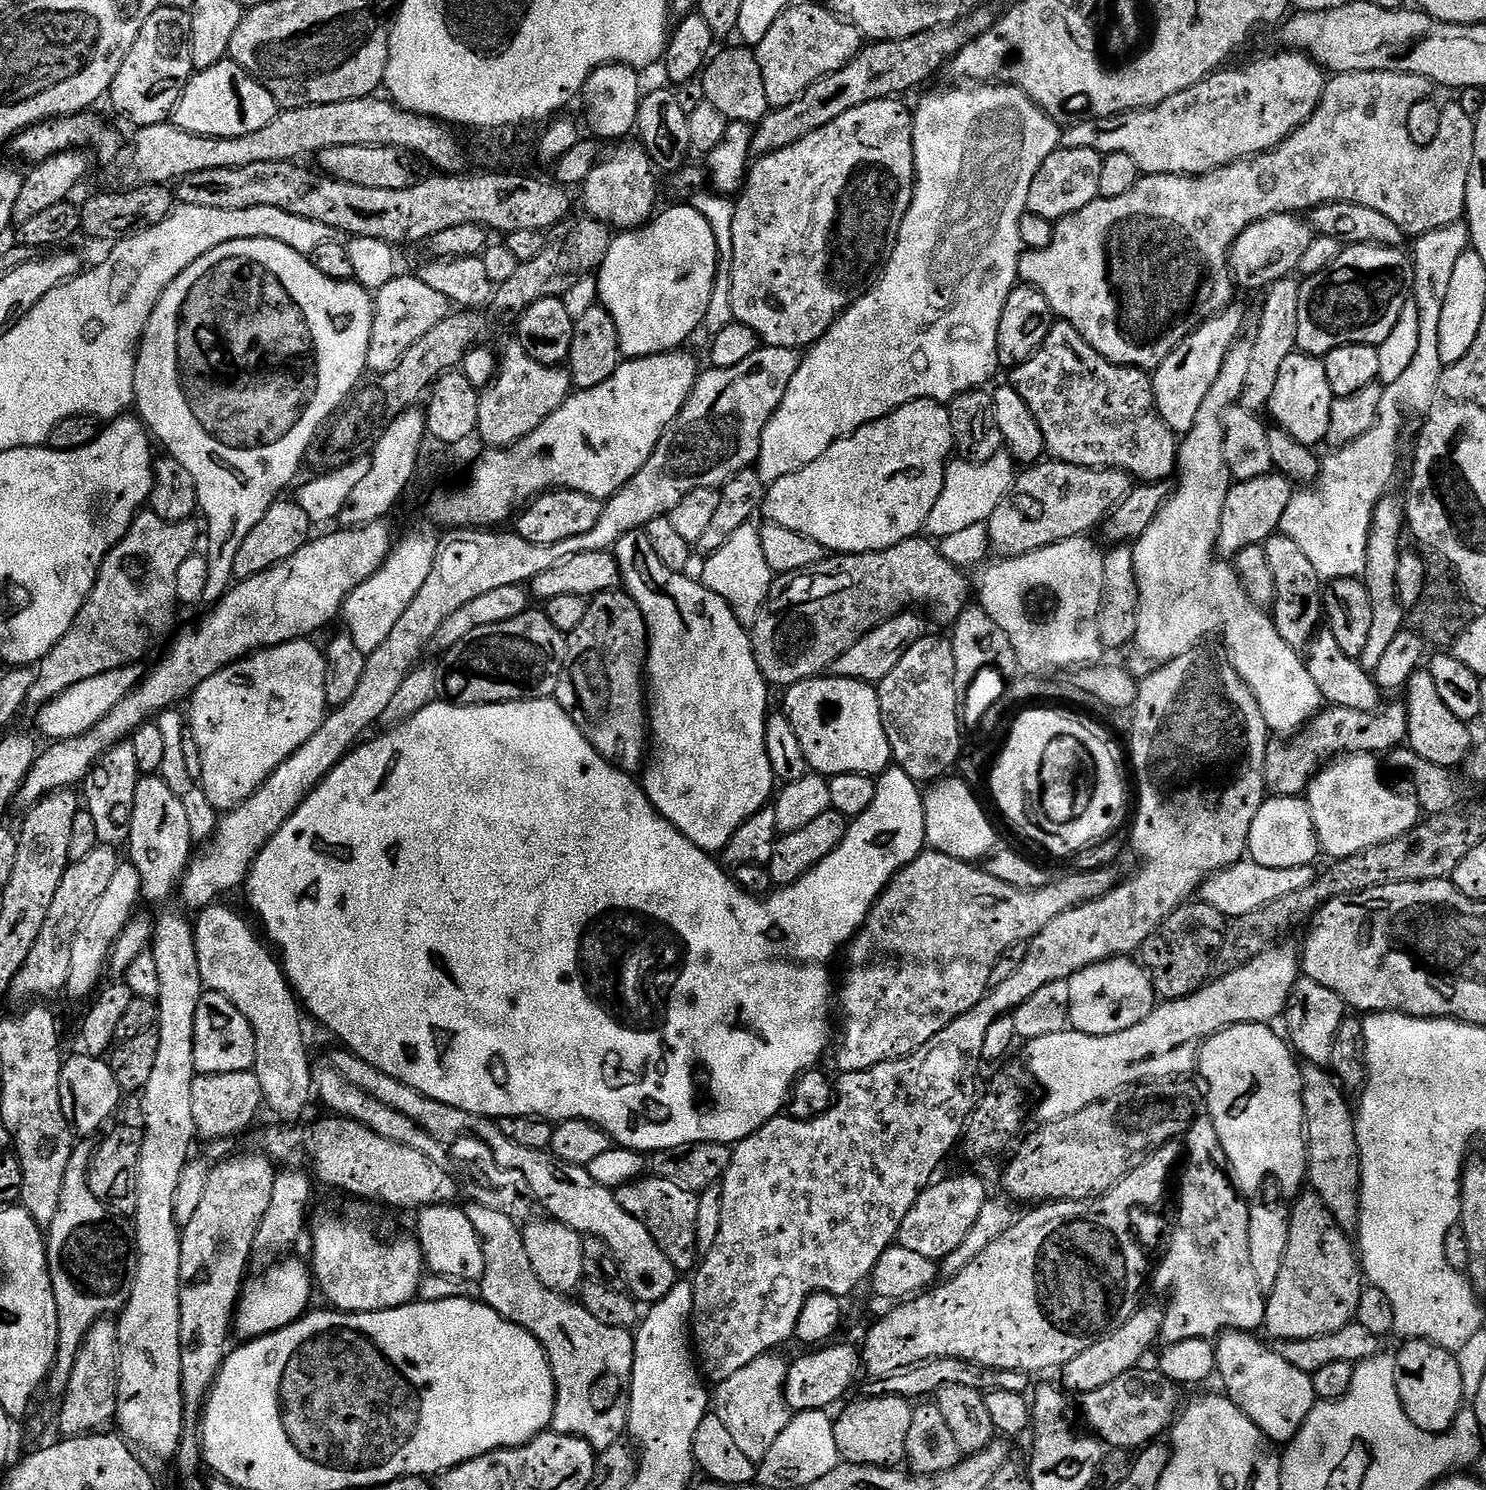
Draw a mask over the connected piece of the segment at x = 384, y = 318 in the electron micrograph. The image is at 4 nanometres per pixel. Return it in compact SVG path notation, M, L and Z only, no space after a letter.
M397 274L393 280L386 282L386 286L375 289L374 292L374 322L370 334L370 350L368 351L369 373L389 372L402 362L406 350L422 338L438 322L442 322L450 314L450 302L438 290L426 286L419 275L404 276Z

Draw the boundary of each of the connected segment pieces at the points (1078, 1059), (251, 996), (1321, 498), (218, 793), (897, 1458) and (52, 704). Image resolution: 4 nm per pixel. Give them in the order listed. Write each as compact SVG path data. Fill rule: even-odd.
M1269 947L1267 952L1258 954L1248 964L1235 968L1232 972L1223 973L1220 980L1199 988L1181 1000L1166 1000L1157 1003L1138 1026L1130 1026L1130 1030L1118 1030L1118 1034L1095 1036L1075 1030L1046 1034L1045 1037L1034 1037L1027 1041L1028 1068L1034 1079L1040 1083L1044 1097L1040 1100L1040 1120L1061 1120L1070 1114L1078 1114L1078 1110L1086 1110L1086 1106L1096 1104L1100 1100L1109 1100L1129 1086L1156 1082L1161 1077L1168 1078L1171 1072L1193 1072L1198 1068L1198 1057L1205 1040L1215 1036L1224 1028L1234 1024L1268 1024L1276 1015L1283 1013L1292 997L1292 988L1302 972L1302 960L1292 948Z
M213 902L203 911L200 917L195 917L194 927L198 970L205 989L225 996L237 1013L251 1024L256 1035L254 1071L264 1090L267 1107L285 1116L288 1119L285 1121L299 1121L296 1119L303 1114L308 1099L314 1096L312 1064L304 1045L302 1005L281 961L268 953L269 945L256 937L255 930L234 909Z
M1467 223L1430 230L1415 237L1414 244L1416 252L1410 292L1416 295L1413 297L1418 306L1419 330L1414 362L1410 362L1398 382L1385 387L1376 424L1345 448L1329 451L1329 456L1323 457L1320 466L1317 488L1313 492L1297 491L1290 506L1286 506L1286 514L1282 514L1279 531L1294 538L1294 542L1306 550L1306 556L1314 562L1314 570L1318 570L1324 582L1351 576L1363 577L1374 510L1378 502L1389 495L1391 488L1388 487L1395 482L1396 471L1400 468L1400 435L1404 432L1404 416L1413 412L1423 417L1432 408L1440 391L1440 376L1446 366L1438 347L1438 332L1454 266L1470 248Z
M311 639L291 640L285 644L279 644L273 648L262 648L252 653L251 656L245 656L243 660L235 660L234 663L226 665L220 669L218 674L214 674L210 678L206 678L206 682L202 682L202 686L198 686L196 691L190 697L190 705L192 704L192 720L190 716L190 736L198 742L200 747L200 755L198 757L198 779L204 785L206 790L206 798L210 798L210 802L218 810L227 810L237 808L242 802L246 802L246 798L250 798L261 786L266 782L266 778L270 778L270 774L274 774L274 770L278 770L278 766L282 766L282 762L290 759L299 748L310 738L314 738L314 734L324 725L324 718L330 711L330 705L326 698L326 662L324 661L324 652Z
M869 1396L856 1400L844 1413L835 1417L835 1438L841 1461L850 1464L869 1464L875 1468L900 1466L906 1460L906 1440L910 1434L913 1405L903 1396Z
M129 666L106 670L94 678L86 678L84 682L70 686L70 690L49 700L39 709L40 728L49 736L47 739L52 742L69 740L86 734L91 728L98 726L98 722L108 717L110 710L114 710L114 706L118 706L122 698L126 698L136 689L142 679L142 672L138 669L139 667Z

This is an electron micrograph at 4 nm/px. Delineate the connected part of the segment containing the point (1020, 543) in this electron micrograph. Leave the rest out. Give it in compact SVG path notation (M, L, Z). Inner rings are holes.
M1059 462L1037 463L1017 475L1015 484L1008 491L1004 501L994 510L991 520L987 521L988 539L991 547L996 548L1001 557L1021 556L1039 548L1091 533L1091 528L1099 529L1112 511L1129 496L1134 487L1133 477L1117 468L1083 468Z

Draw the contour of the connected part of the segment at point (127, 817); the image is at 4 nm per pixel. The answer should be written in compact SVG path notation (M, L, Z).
M130 742L115 744L106 750L92 766L91 772L82 781L82 804L94 818L94 827L98 830L100 844L104 846L127 845L130 826L134 818L134 790L138 790L141 778L138 757Z

